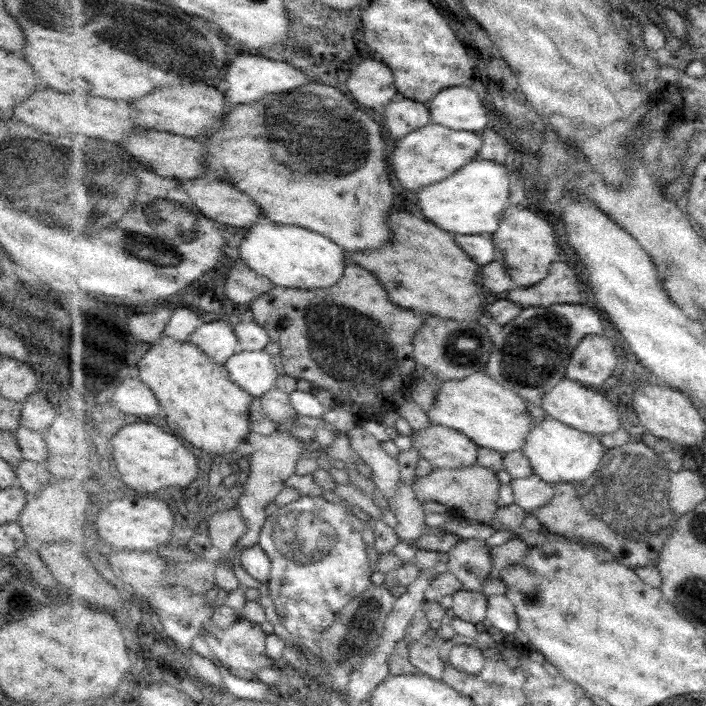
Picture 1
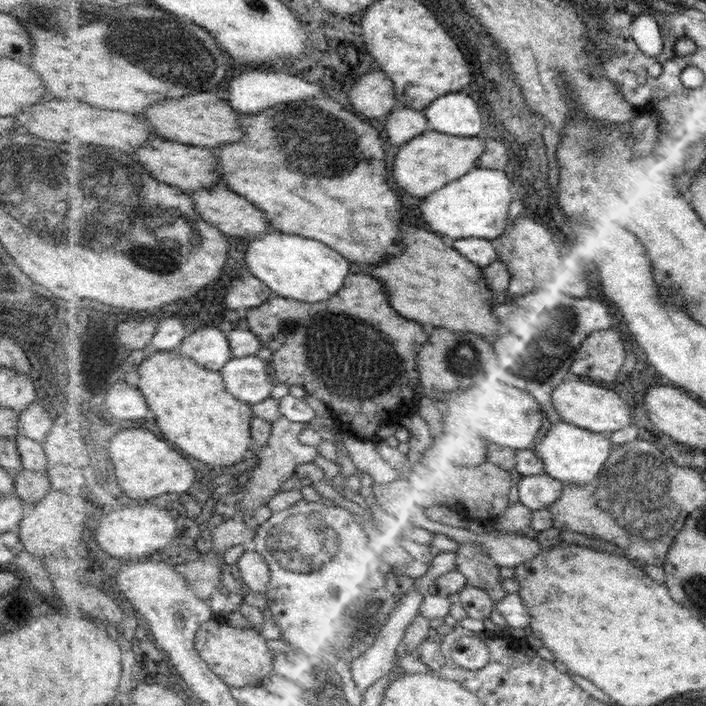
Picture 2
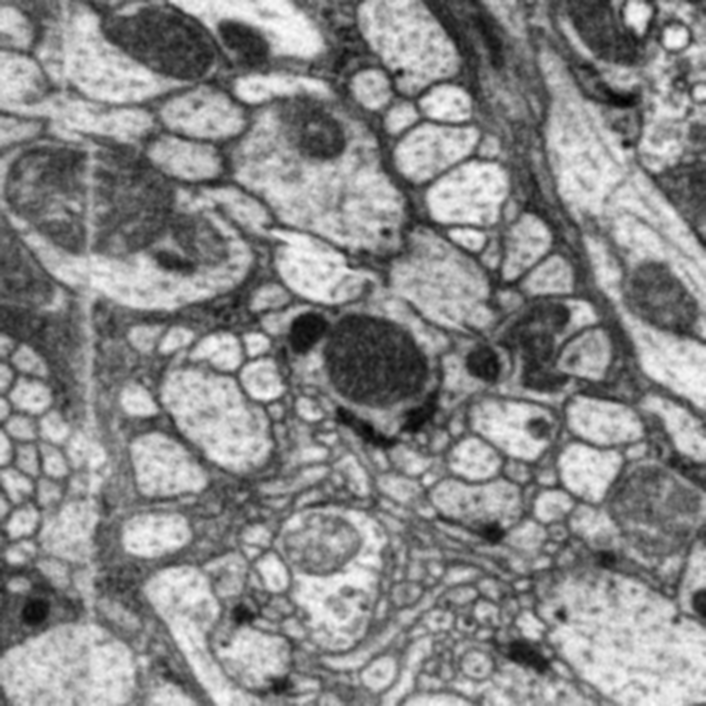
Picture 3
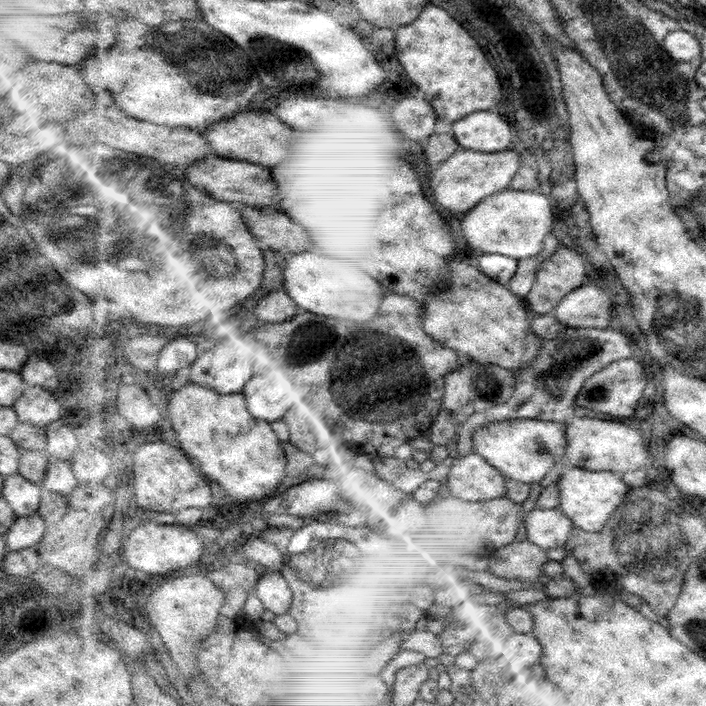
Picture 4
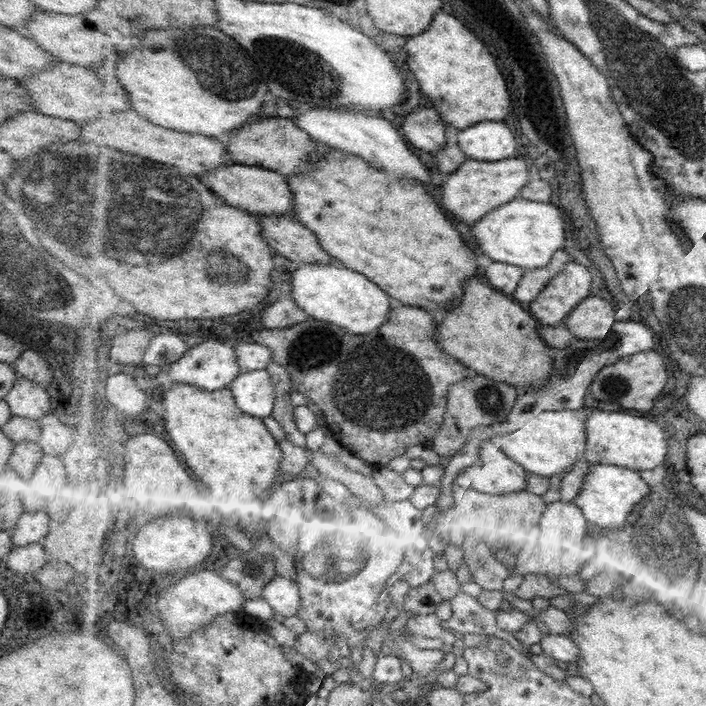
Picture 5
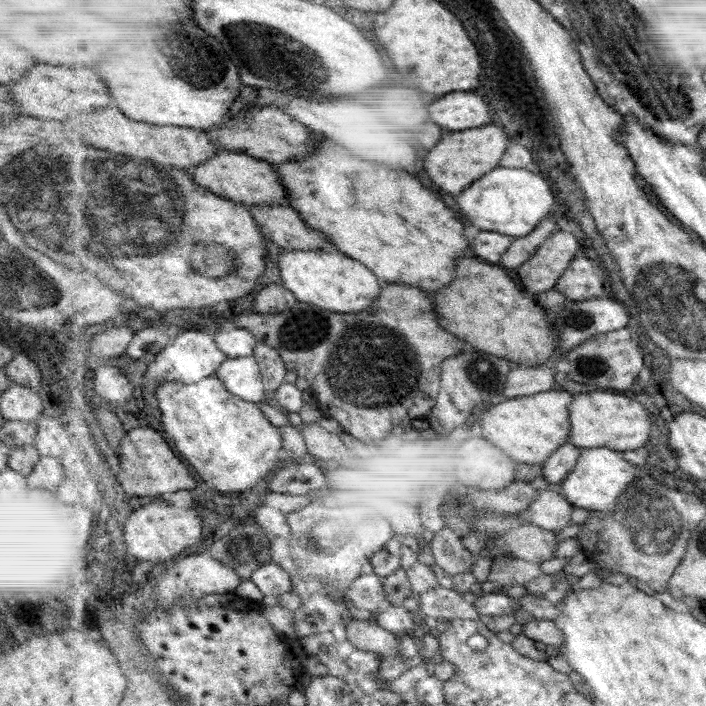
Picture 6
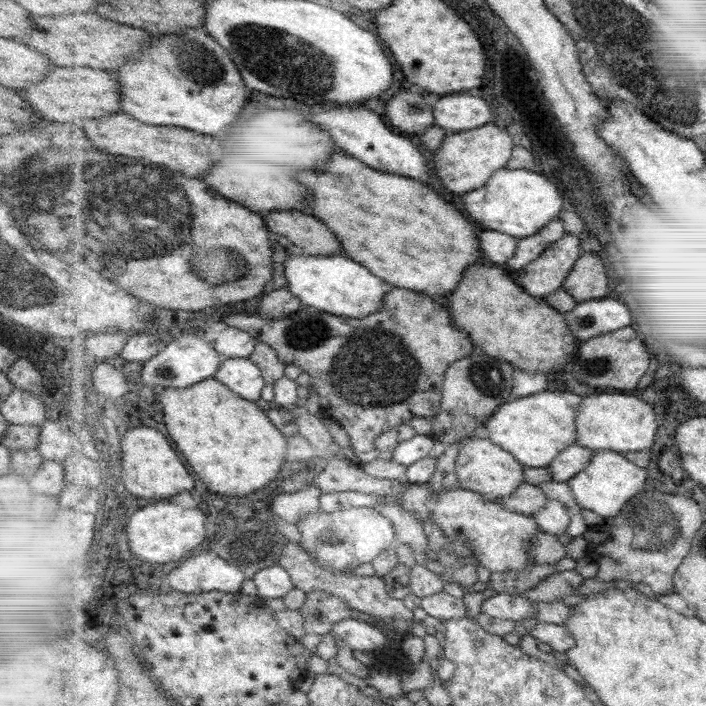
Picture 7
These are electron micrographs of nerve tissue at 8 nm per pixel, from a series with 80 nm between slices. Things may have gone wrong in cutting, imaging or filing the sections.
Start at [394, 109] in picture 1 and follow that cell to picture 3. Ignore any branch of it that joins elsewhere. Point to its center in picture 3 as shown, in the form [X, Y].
[398, 119]

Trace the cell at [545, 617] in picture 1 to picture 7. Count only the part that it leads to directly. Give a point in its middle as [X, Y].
[659, 669]

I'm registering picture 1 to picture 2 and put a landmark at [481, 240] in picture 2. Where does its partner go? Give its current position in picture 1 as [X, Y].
[485, 235]

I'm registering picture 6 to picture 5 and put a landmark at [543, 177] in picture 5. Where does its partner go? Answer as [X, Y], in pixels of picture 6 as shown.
[517, 143]

